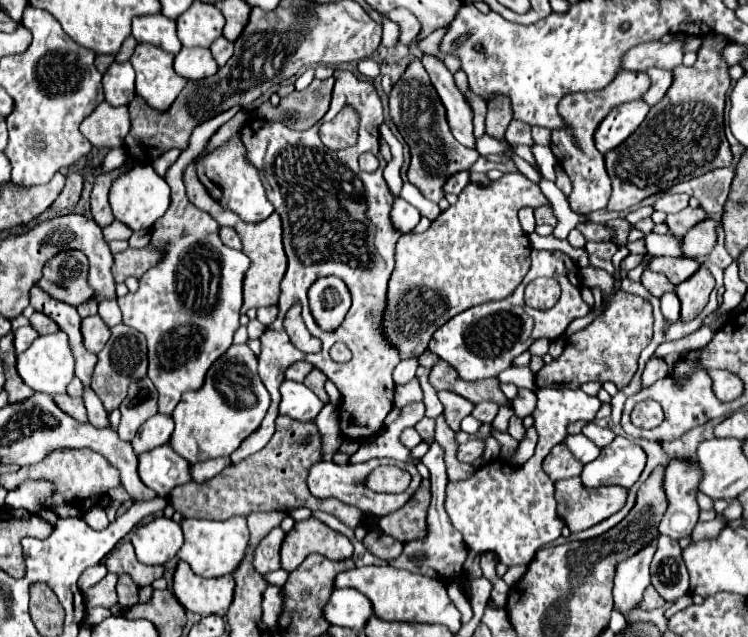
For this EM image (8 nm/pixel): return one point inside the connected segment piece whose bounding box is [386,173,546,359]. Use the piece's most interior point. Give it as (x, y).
(476, 251)

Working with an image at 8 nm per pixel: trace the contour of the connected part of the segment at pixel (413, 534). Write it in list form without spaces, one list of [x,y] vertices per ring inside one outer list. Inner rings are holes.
[[[424,479],[418,493],[414,493],[414,501],[408,501],[402,509],[380,517],[378,527],[402,541],[408,543],[412,539],[424,539],[428,535],[428,505],[430,505],[430,479]]]

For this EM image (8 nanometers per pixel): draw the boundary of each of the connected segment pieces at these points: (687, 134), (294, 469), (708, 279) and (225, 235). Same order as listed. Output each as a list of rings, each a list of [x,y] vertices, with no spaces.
[[[702,37],[702,41],[704,45],[698,51],[696,63],[692,67],[684,67],[684,65],[676,67],[674,85],[668,89],[666,97],[650,109],[648,117],[634,131],[634,135],[628,137],[628,141],[624,141],[622,145],[618,145],[616,149],[604,155],[606,171],[612,179],[612,197],[608,203],[610,211],[628,211],[660,191],[666,191],[682,181],[700,177],[710,169],[728,167],[732,163],[732,151],[724,135],[724,105],[726,105],[726,93],[730,89],[730,77],[728,77],[728,65],[718,55],[720,47],[726,45],[726,39]]]
[[[278,417],[276,419],[276,433],[270,439],[270,443],[258,451],[256,455],[250,455],[248,459],[240,463],[230,463],[224,467],[216,477],[212,477],[206,483],[184,483],[170,491],[168,501],[184,519],[186,517],[198,517],[198,519],[230,519],[234,515],[250,515],[254,511],[282,511],[282,509],[294,509],[294,507],[310,507],[324,509],[332,515],[338,515],[340,521],[352,525],[352,529],[358,527],[362,511],[354,509],[338,499],[316,499],[306,483],[308,469],[320,461],[320,435],[318,427],[310,423],[300,423],[290,417]]]
[[[700,267],[690,279],[676,285],[676,295],[680,297],[680,303],[682,303],[680,317],[684,321],[694,319],[706,307],[714,285],[716,281],[706,267]]]
[[[222,227],[222,229],[220,229],[220,237],[222,237],[222,243],[226,243],[228,247],[232,247],[232,249],[242,249],[242,241],[240,241],[238,233],[234,231],[234,227]]]

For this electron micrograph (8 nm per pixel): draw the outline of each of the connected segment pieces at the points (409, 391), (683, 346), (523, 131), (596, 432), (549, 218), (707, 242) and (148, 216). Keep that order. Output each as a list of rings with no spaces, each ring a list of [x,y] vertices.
[[[414,377],[406,385],[398,385],[396,387],[396,407],[406,407],[406,405],[418,403],[422,399],[424,399],[424,393],[422,393],[422,387],[420,387],[418,377]]]
[[[710,325],[710,327],[700,327],[696,333],[688,335],[688,337],[682,337],[675,341],[665,341],[657,347],[654,355],[659,358],[665,358],[671,353],[686,353],[686,351],[692,351],[700,345],[706,345],[706,341],[716,333],[718,325]]]
[[[512,119],[505,133],[506,140],[512,145],[534,145],[531,126],[522,121]]]
[[[586,423],[584,429],[582,429],[582,433],[584,433],[590,441],[594,441],[598,447],[608,445],[608,443],[616,437],[608,427],[598,427],[598,425],[594,425],[594,423]]]
[[[546,203],[546,205],[542,205],[542,207],[535,209],[534,216],[537,225],[547,224],[555,227],[556,223],[558,223],[558,219],[556,219],[554,209],[552,209],[552,205],[550,205],[550,203]]]
[[[706,219],[698,223],[694,229],[690,229],[686,237],[686,257],[704,257],[716,247],[716,227],[718,223],[712,219]]]
[[[136,165],[130,171],[122,173],[110,189],[110,205],[114,211],[114,217],[118,221],[122,221],[124,225],[128,225],[132,231],[140,231],[140,229],[150,229],[154,225],[156,219],[160,219],[166,209],[170,207],[170,187],[164,181],[164,177],[160,177],[152,165]]]

